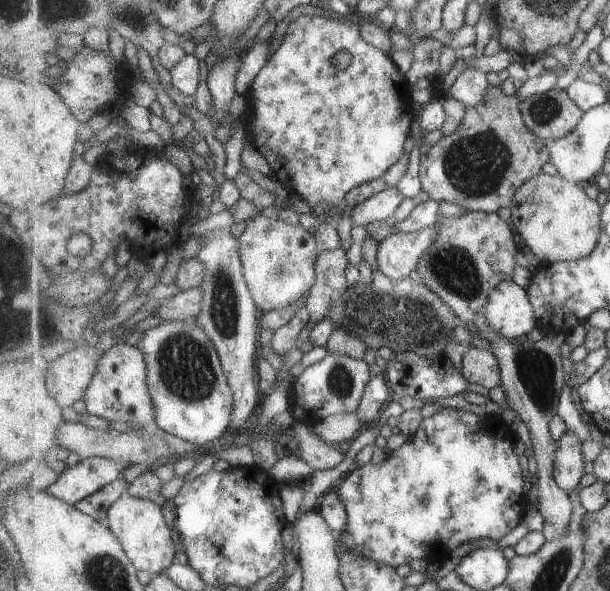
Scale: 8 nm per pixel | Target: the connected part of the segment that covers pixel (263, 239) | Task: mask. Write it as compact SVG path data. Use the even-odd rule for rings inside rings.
M260 213L248 219L240 238L240 257L244 277L261 313L290 307L304 295L312 292L316 284L316 263L319 263L316 237L301 224L291 225L271 214Z

